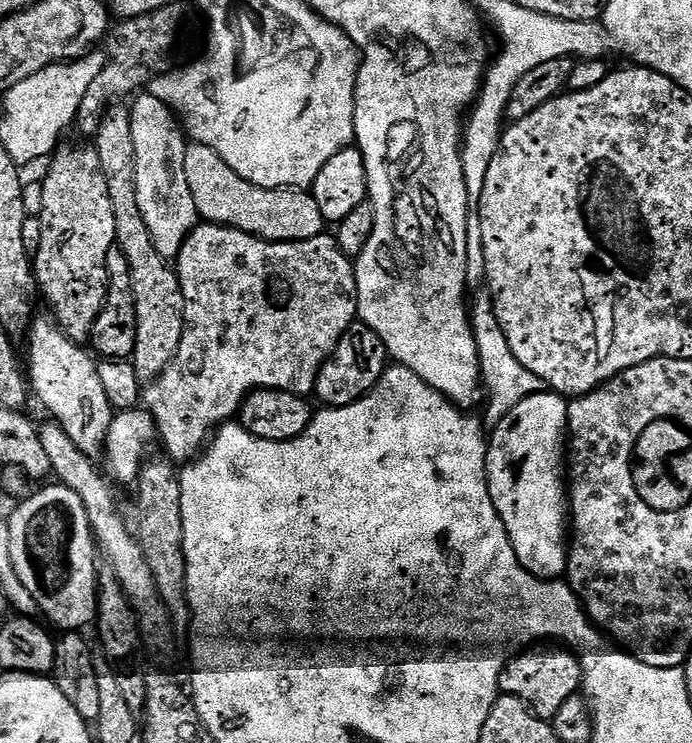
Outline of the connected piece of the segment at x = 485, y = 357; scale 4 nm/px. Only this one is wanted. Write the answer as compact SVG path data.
M482 292L475 298L473 304L471 301L469 319L472 322L472 332L475 334L475 344L479 348L480 375L486 391L485 406L488 400L482 422L487 429L491 430L526 397L545 391L546 385L537 374L526 369L518 362L518 358L514 357L513 351L510 350L509 340L505 332L501 330L489 293Z

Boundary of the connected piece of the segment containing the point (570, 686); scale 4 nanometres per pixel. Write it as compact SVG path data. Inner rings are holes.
M548 646L545 652L524 650L505 663L500 675L500 692L506 696L517 696L519 700L531 706L541 720L551 721L571 696L577 695L582 688L582 669L579 659L568 652L555 652Z

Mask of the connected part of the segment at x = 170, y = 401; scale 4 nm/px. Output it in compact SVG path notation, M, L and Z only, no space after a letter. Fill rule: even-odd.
M207 222L197 223L196 229L184 240L180 255L175 257L174 268L183 285L185 298L184 323L186 325L181 344L159 379L152 381L146 388L146 404L156 422L161 441L172 444L173 461L191 462L200 455L209 443L210 437L222 424L227 424L240 411L240 405L250 393L258 388L277 388L283 392L294 392L297 396L311 397L316 391L316 379L321 366L328 361L328 356L338 346L342 334L346 334L350 325L357 323L356 311L356 270L353 261L336 243L335 235L317 234L309 240L276 241L264 240L259 236L243 232L242 229L224 224Z

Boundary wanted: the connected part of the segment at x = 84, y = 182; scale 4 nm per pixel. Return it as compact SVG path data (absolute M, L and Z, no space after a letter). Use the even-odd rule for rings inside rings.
M95 147L63 148L51 157L52 165L48 173L42 176L43 209L38 219L44 226L44 233L38 254L34 257L34 271L39 291L52 307L51 315L55 323L71 340L84 342L91 337L94 322L106 306L107 300L104 299L108 296L108 251L111 248L113 250L116 244L115 214Z

